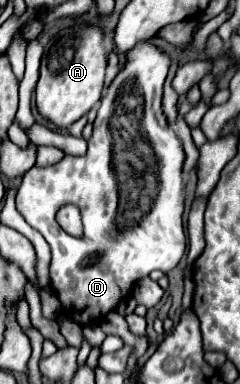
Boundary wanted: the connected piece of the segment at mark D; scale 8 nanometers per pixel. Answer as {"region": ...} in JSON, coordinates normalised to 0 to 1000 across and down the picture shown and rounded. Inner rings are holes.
{"region":[[[583,104],[575,115],[558,115],[558,125],[533,135],[525,146],[525,167],[517,177],[500,182],[500,193],[475,203],[475,214],[442,229],[425,260],[417,260],[417,281],[408,281],[408,302],[392,313],[392,354],[367,365],[367,396],[358,406],[267,406],[250,422],[217,427],[217,432],[142,432],[125,438],[125,448],[108,448],[108,458],[92,464],[92,479],[75,490],[75,505],[67,505],[67,542],[83,547],[83,557],[108,568],[108,578],[150,594],[183,620],[192,630],[208,635],[217,646],[217,682],[208,682],[208,729],[217,729],[217,750],[258,792],[258,807],[275,823],[292,823],[300,833],[317,833],[325,844],[367,844],[408,828],[433,828],[450,813],[483,807],[483,792],[508,781],[508,776],[533,776],[542,760],[550,760],[550,745],[567,729],[583,724],[608,724],[633,703],[675,703],[683,714],[708,708],[758,672],[767,661],[767,646],[775,646],[775,615],[767,615],[767,589],[758,589],[758,552],[767,552],[767,500],[758,500],[758,422],[767,422],[767,396],[758,396],[758,375],[750,365],[733,359],[733,349],[700,333],[700,318],[675,297],[675,281],[667,281],[667,260],[675,260],[675,219],[692,208],[692,193],[700,193],[700,172],[708,172],[708,151],[700,141],[642,120],[633,109],[617,104]],[[267,531],[317,531],[342,552],[342,578],[350,578],[350,615],[342,620],[308,620],[292,609],[275,609],[242,578],[225,573],[233,563],[233,547]]]}

